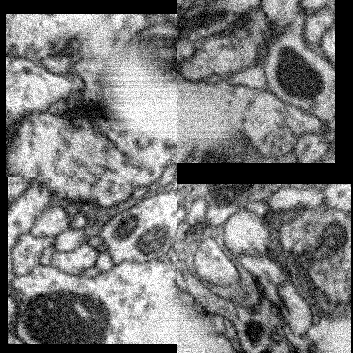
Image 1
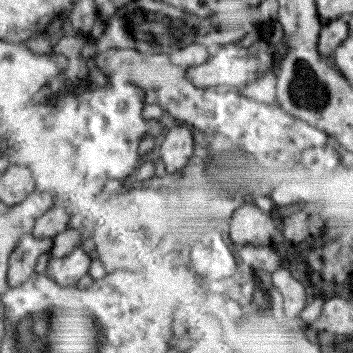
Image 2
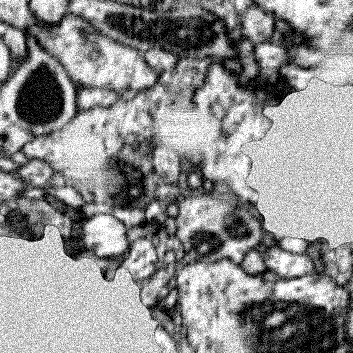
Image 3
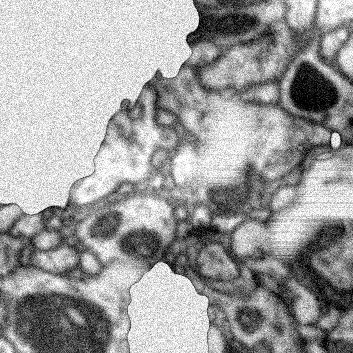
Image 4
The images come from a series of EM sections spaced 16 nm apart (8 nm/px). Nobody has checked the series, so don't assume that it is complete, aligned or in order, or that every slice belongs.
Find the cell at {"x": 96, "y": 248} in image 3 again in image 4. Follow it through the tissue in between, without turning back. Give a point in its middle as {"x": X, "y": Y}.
{"x": 251, "y": 238}

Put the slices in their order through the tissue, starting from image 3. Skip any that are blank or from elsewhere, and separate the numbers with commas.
3, 4, 1, 2

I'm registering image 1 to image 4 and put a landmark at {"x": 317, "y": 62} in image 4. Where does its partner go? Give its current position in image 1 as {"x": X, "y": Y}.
{"x": 300, "y": 48}

